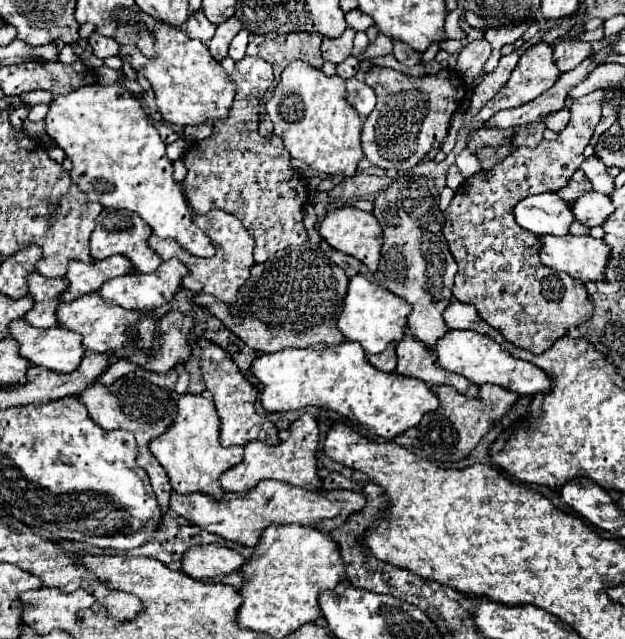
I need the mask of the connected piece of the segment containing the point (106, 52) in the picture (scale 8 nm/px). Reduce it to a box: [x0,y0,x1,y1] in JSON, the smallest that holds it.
[89,32,119,58]

